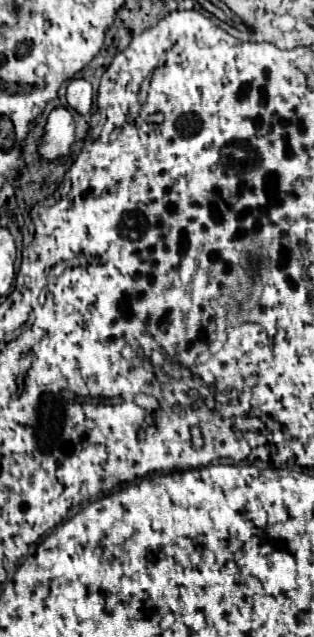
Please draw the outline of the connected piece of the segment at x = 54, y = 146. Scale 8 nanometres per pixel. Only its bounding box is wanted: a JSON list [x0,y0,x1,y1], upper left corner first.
[37,107,75,161]

